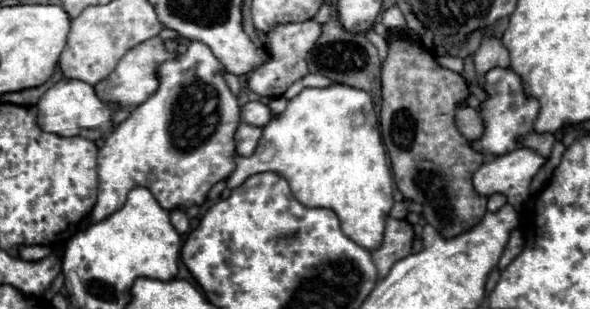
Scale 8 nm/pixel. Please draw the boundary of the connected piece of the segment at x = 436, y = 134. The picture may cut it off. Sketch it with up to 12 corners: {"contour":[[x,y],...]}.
{"contour":[[390,30],[380,130],[442,238],[482,222],[460,74]]}

